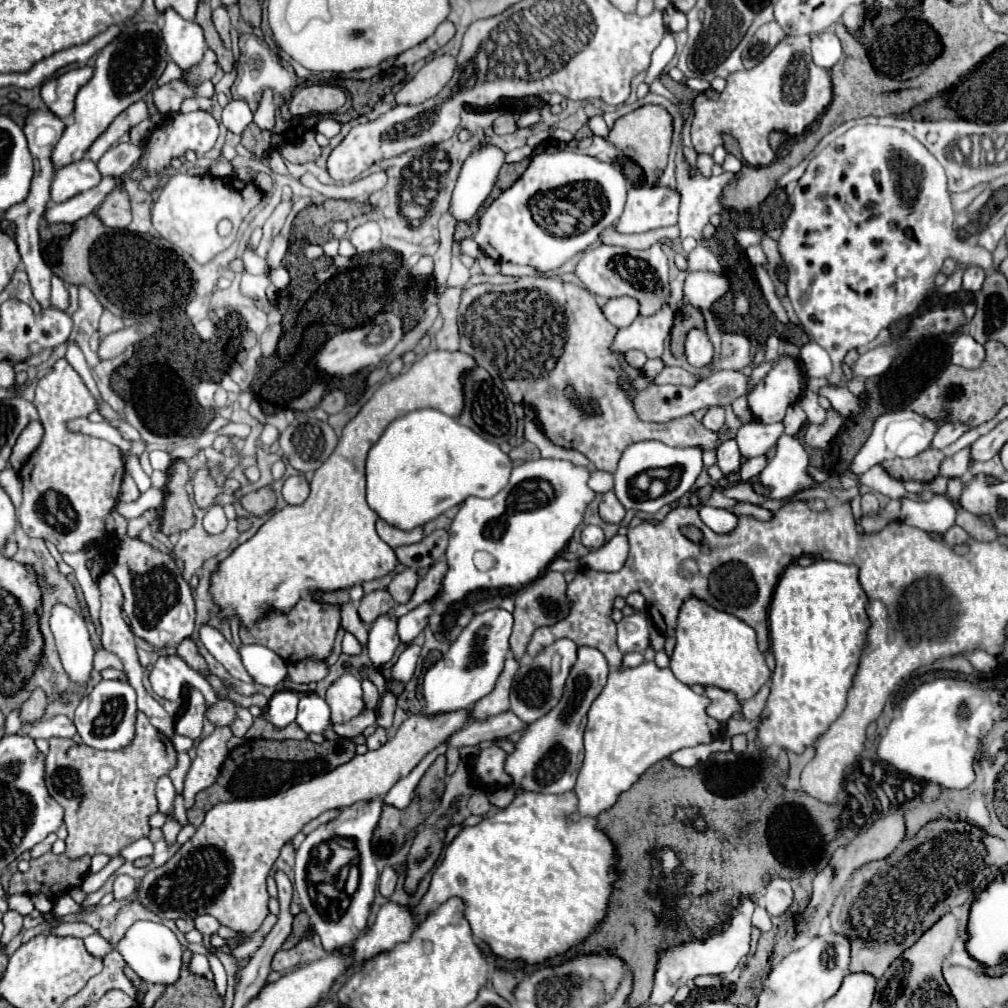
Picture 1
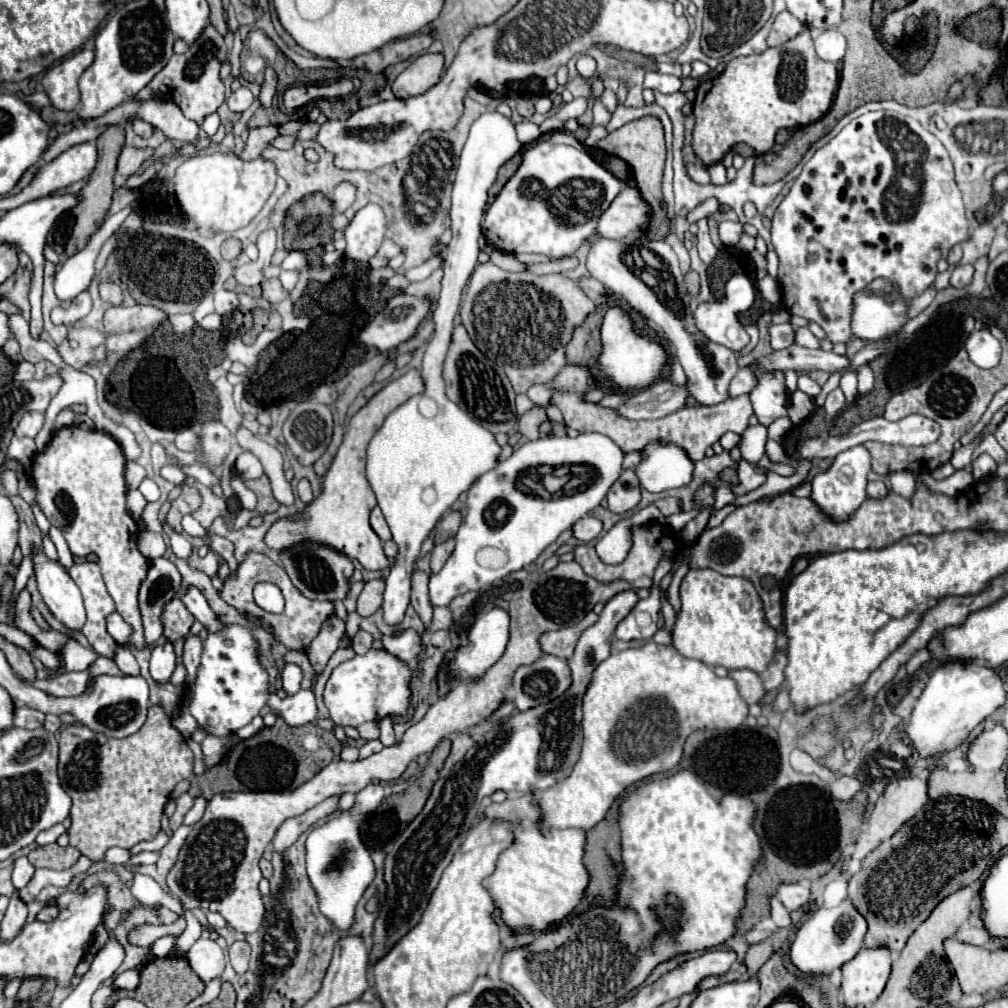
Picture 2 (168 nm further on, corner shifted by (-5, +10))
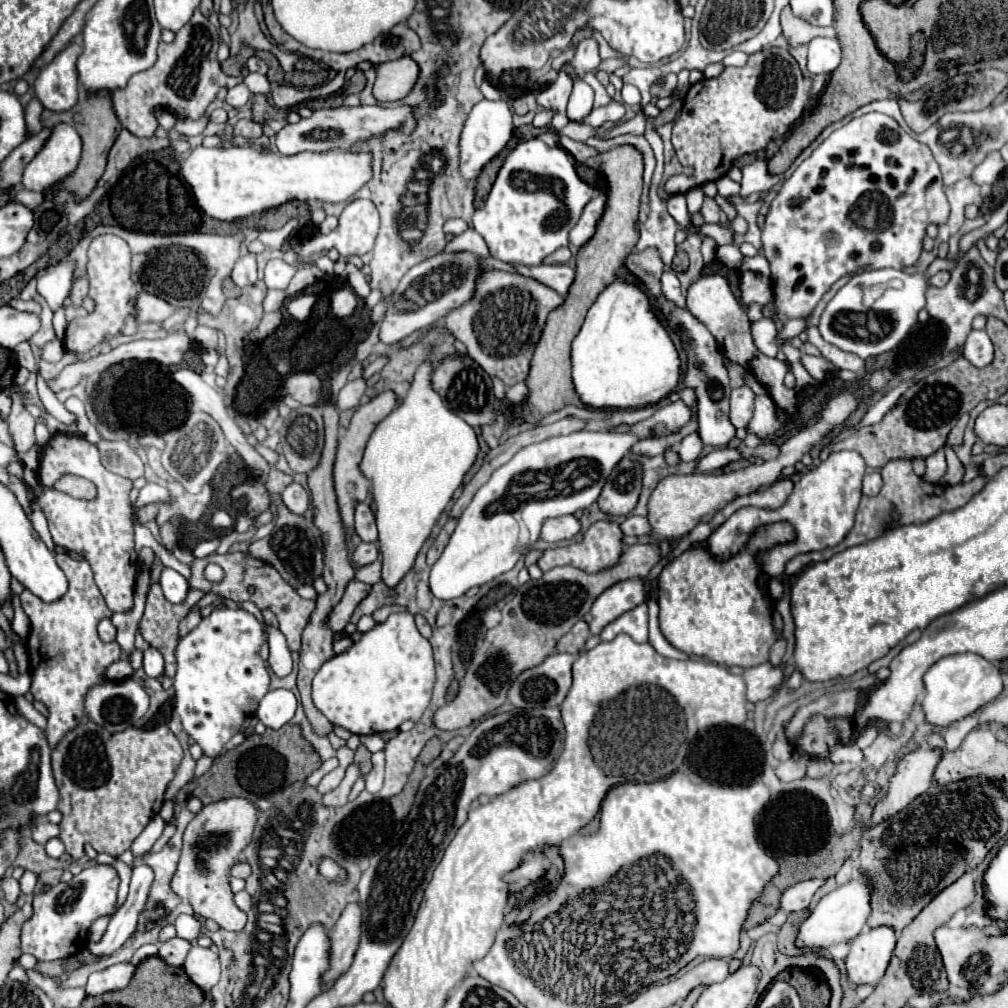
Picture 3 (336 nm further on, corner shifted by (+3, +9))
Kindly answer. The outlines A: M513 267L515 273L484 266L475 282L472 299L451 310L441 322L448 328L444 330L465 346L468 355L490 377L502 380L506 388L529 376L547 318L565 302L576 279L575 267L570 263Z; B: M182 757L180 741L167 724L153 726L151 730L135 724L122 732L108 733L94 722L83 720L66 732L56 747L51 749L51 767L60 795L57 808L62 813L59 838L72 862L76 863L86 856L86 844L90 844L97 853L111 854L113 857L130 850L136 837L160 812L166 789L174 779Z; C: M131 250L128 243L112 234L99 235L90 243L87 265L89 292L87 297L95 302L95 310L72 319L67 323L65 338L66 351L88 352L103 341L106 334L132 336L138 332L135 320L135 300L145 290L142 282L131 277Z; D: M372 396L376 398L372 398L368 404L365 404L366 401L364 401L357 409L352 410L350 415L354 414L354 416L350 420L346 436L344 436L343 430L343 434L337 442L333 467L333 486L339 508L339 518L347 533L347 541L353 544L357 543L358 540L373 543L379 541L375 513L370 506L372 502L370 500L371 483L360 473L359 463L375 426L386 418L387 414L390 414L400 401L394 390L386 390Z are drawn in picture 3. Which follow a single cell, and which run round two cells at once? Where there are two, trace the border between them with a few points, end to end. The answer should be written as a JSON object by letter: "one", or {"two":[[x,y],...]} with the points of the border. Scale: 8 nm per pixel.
{"A":{"two":[[515,273],[533,277],[549,285],[564,297]]},"B":"one","C":"one","D":{"two":[[369,500],[360,501],[354,509],[353,526],[358,539]]}}

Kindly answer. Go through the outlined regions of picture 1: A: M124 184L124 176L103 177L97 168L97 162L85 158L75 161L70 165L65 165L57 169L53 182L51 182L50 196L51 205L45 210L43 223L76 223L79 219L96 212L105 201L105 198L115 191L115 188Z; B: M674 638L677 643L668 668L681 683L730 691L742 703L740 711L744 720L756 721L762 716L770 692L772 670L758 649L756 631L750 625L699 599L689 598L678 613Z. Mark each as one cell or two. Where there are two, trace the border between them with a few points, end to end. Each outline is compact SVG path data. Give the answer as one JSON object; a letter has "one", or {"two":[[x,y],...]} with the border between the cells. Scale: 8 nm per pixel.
{"A":{"two":[[104,177],[95,186],[79,192],[67,200],[51,203]]},"B":{"two":[[768,683],[755,694],[742,704]]}}

